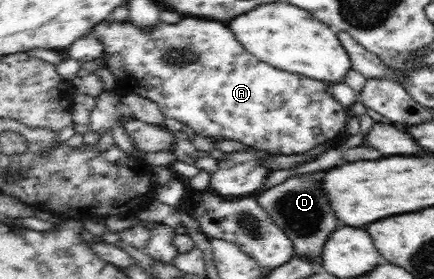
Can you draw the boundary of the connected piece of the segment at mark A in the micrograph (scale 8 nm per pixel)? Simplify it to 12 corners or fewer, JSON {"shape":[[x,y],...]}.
{"shape":[[100,21],[112,92],[267,155],[338,138],[328,89],[224,23]]}

